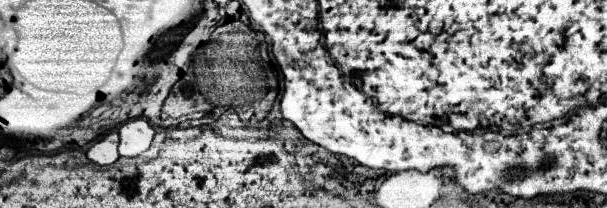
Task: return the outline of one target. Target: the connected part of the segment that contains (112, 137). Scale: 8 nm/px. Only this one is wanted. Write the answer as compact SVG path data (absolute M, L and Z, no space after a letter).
M110 132L100 142L92 144L90 150L86 152L86 156L88 156L88 160L92 160L98 166L114 164L120 158L120 154L118 154L118 132Z

